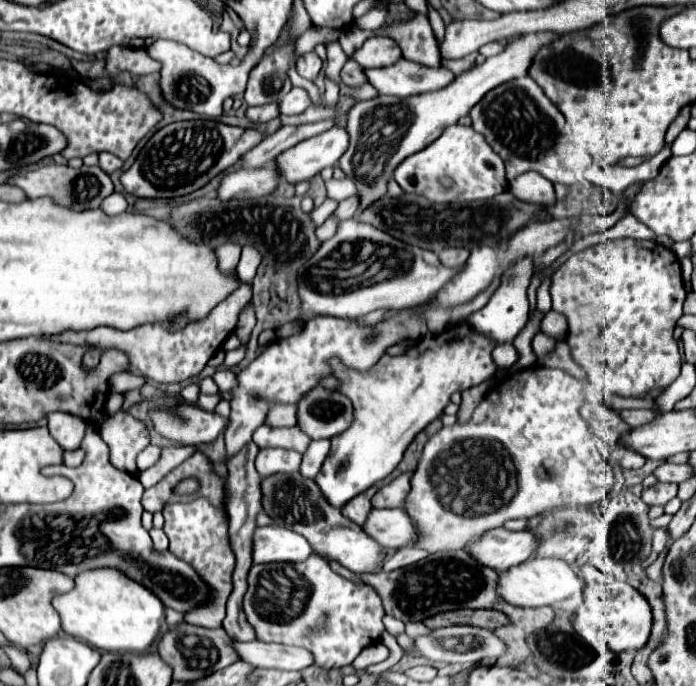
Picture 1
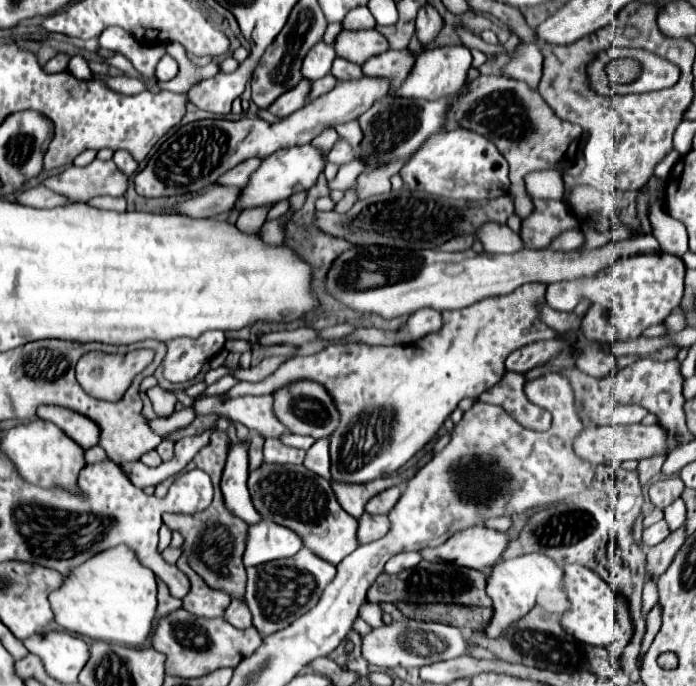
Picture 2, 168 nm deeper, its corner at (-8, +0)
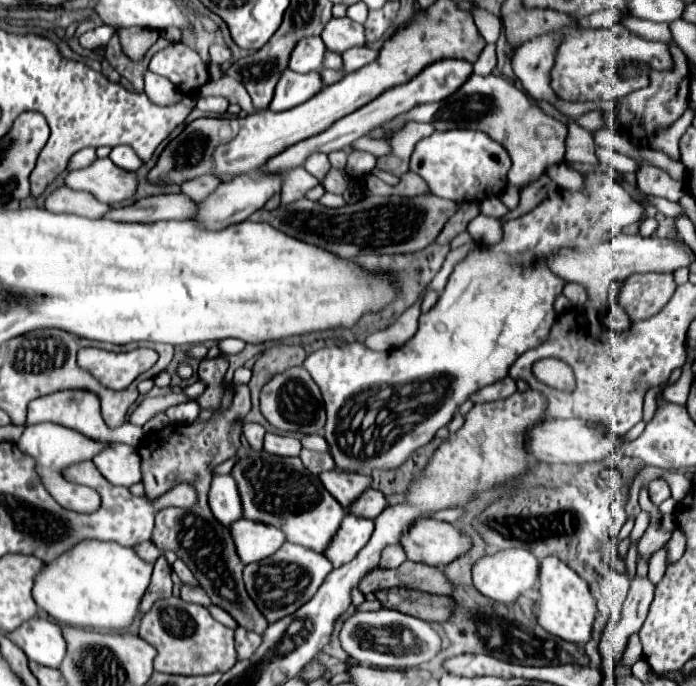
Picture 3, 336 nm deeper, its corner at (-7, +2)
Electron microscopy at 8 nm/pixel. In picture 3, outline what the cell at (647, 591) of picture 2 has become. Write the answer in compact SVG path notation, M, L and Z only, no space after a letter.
M632 633L628 639L628 645L624 649L624 659L628 665L634 665L638 659L642 659L642 645L638 639L638 633Z

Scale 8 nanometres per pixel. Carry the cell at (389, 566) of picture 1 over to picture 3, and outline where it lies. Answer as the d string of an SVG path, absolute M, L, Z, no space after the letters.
M386 547L386 551L382 553L382 563L380 567L382 569L398 569L404 561L408 561L406 553L402 551L402 547Z

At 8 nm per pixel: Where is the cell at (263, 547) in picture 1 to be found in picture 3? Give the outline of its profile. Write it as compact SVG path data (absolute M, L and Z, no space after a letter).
M238 519L238 523L230 525L230 531L244 565L274 555L274 551L286 543L286 535L278 527L270 527L260 521Z

